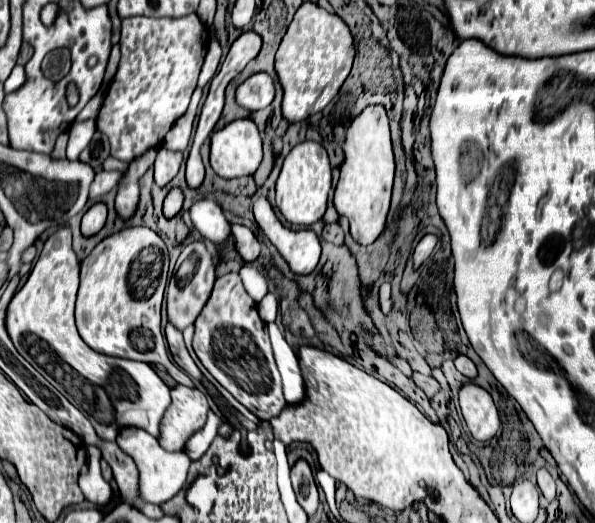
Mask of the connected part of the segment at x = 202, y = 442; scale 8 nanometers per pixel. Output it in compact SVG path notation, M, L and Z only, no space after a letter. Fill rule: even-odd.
M210 411L204 429L200 429L198 433L194 433L194 435L190 437L190 441L186 443L186 449L184 449L184 451L188 453L188 457L190 457L192 461L200 459L200 457L208 451L210 443L212 443L214 437L216 437L216 429L218 429L218 427L220 427L220 417L216 417L214 411Z

